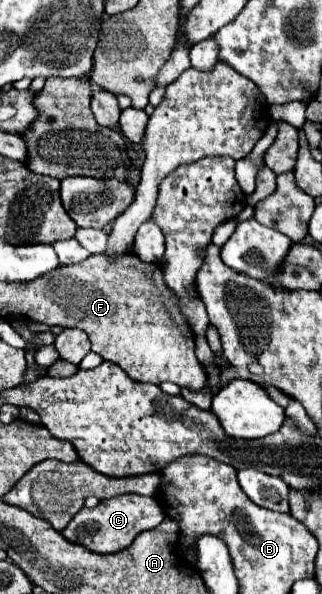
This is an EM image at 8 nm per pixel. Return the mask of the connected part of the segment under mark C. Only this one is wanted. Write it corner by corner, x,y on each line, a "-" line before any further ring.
123,494
109,500
101,500
95,508
83,508
75,514
69,526
61,532
69,542
81,544
97,554
115,554
131,546
135,536
145,530
157,528
165,520
165,512
155,498
139,496
139,494

